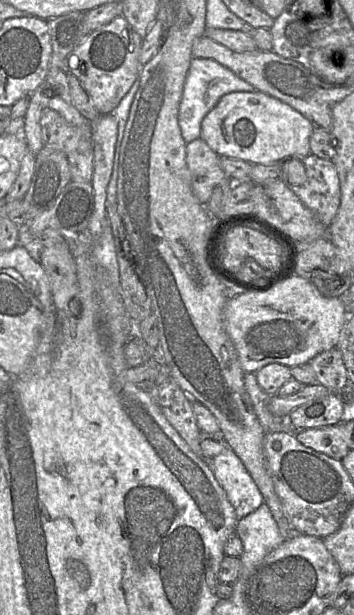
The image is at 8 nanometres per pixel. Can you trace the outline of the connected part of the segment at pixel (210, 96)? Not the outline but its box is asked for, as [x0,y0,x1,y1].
[178,58,256,143]

